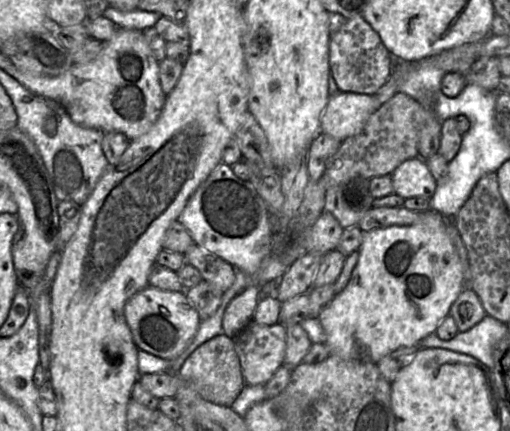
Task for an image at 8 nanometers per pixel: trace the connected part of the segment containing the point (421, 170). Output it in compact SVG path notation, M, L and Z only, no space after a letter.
M420 157L400 164L391 174L394 194L410 197L432 198L437 189L437 180L432 176L425 160Z

